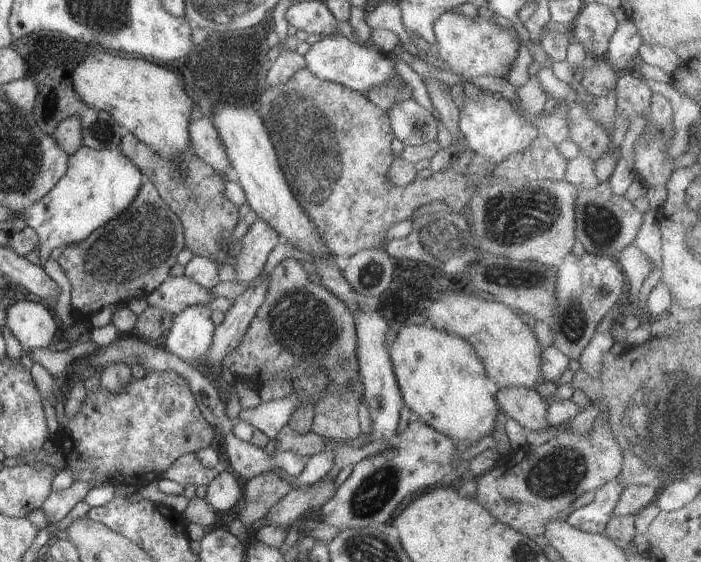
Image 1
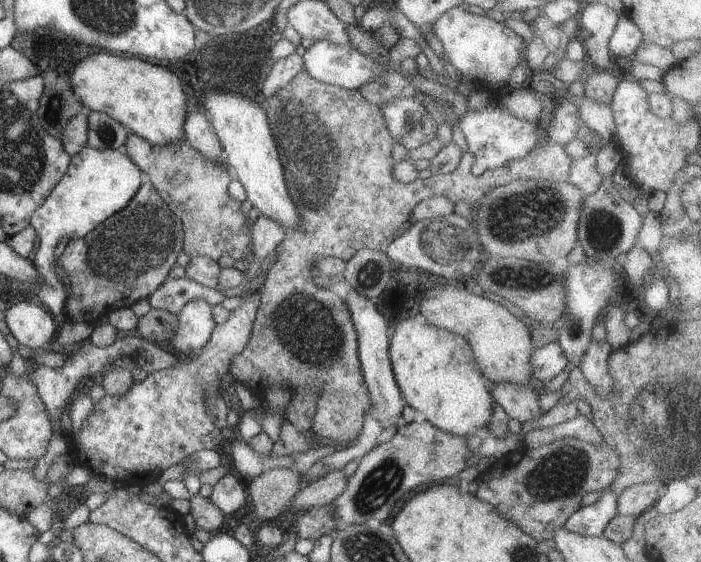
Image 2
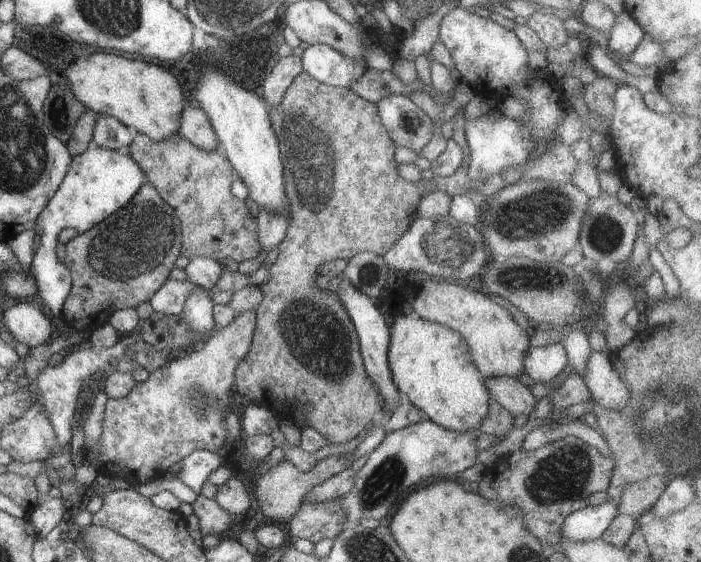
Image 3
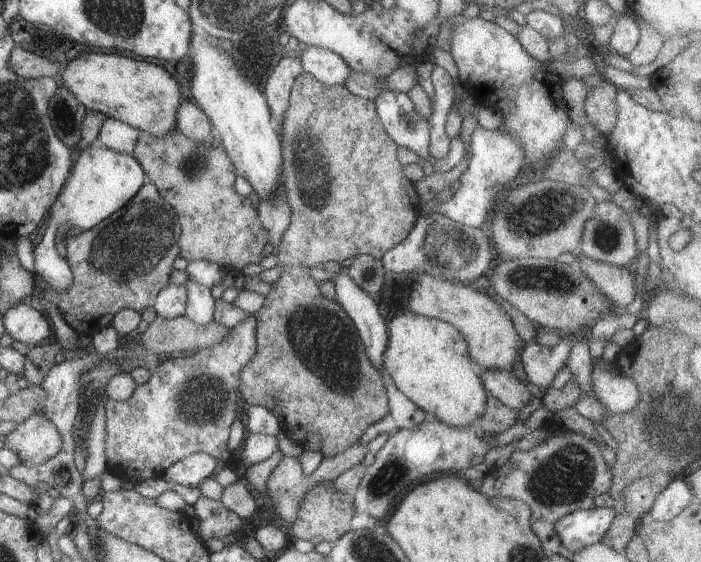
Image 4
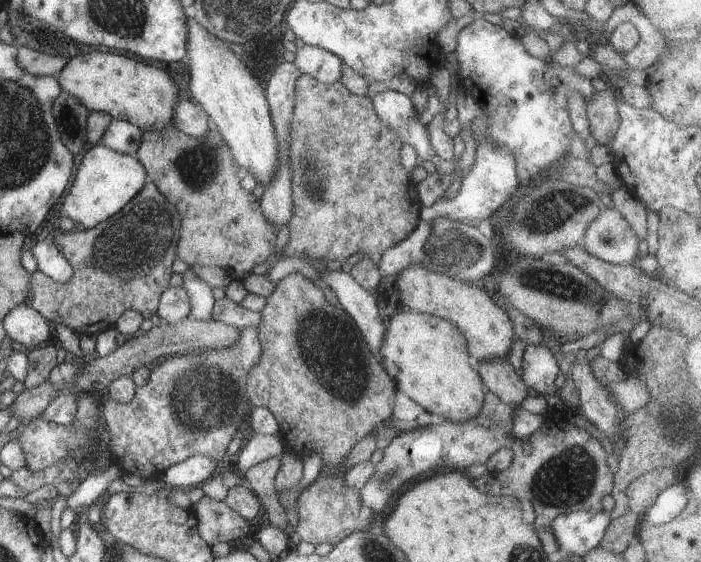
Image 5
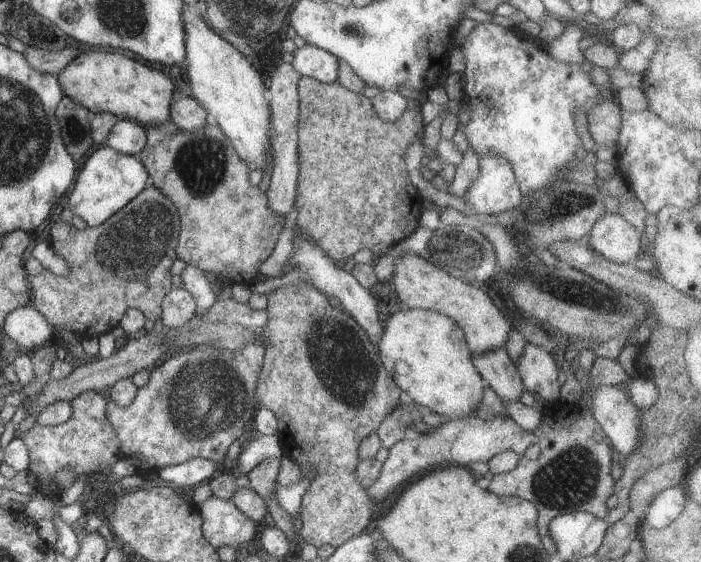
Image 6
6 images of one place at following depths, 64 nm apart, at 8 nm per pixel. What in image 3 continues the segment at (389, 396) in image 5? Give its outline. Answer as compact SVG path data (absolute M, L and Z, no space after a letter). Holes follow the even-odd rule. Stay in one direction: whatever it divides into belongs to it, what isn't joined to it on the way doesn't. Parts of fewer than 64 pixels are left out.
M304 70L286 90L282 104L270 110L270 118L284 166L290 219L284 240L275 249L272 267L269 269L270 280L259 285L264 298L255 310L257 327L250 352L244 360L240 360L236 371L237 395L250 405L270 406L276 414L291 420L301 429L312 426L328 443L339 445L349 440L356 442L361 432L371 426L384 408L380 394L376 392L366 372L355 326L342 306L339 295L316 285L316 268L331 259L350 260L359 252L373 252L383 256L408 233L416 218L414 214L420 199L434 191L446 192L451 197L478 192L487 200L495 192L518 181L540 179L556 184L571 183L579 164L570 145L557 140L548 146L542 156L530 158L522 166L506 168L500 174L489 174L484 180L466 176L467 167L461 166L447 177L408 182L396 172L394 150L397 146L380 120L379 107L354 94L352 89L318 82ZM298 408L304 412L304 420L294 420L294 412Z

